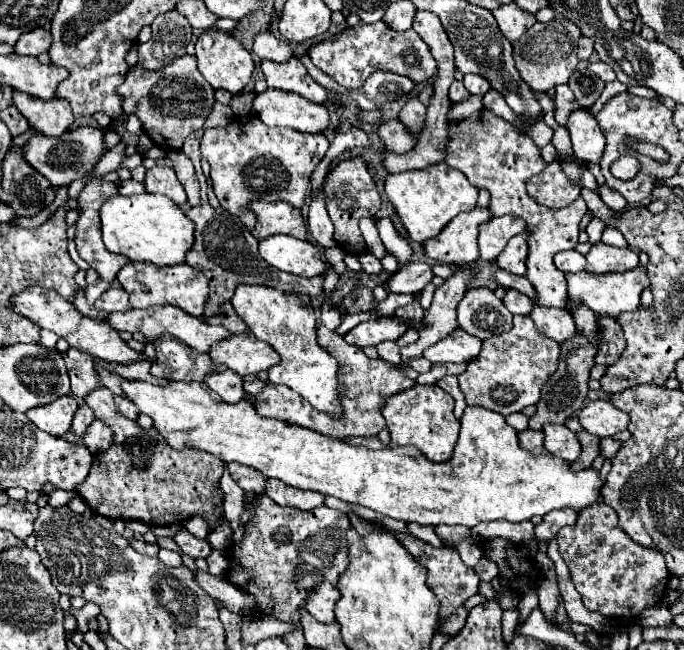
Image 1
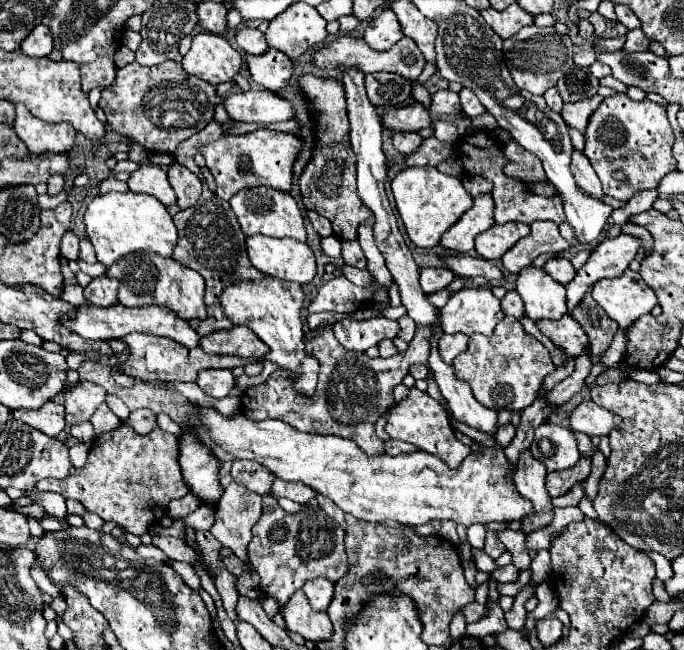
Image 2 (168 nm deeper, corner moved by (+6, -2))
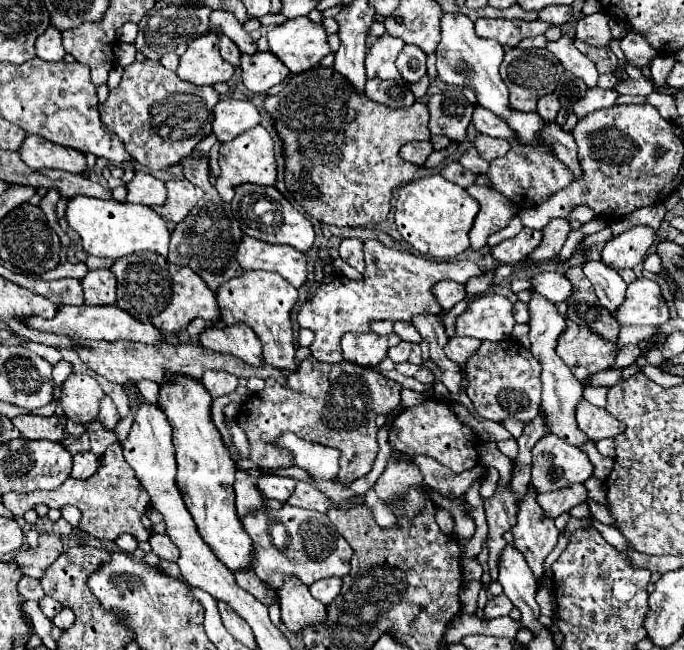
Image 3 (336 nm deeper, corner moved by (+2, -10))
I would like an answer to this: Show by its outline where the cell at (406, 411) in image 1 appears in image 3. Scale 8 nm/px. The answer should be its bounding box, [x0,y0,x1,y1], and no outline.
[390,398,478,474]

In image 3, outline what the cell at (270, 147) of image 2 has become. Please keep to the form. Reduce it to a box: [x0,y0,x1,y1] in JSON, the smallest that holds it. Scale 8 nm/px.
[216,126,276,202]

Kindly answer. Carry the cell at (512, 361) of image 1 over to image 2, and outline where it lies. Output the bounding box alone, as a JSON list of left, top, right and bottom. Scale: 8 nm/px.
[454,316,554,410]

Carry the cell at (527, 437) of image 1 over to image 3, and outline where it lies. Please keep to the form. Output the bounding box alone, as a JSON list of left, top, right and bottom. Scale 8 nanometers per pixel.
[512,484,560,578]

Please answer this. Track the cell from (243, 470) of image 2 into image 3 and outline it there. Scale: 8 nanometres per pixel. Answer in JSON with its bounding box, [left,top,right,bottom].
[256,474,294,502]

